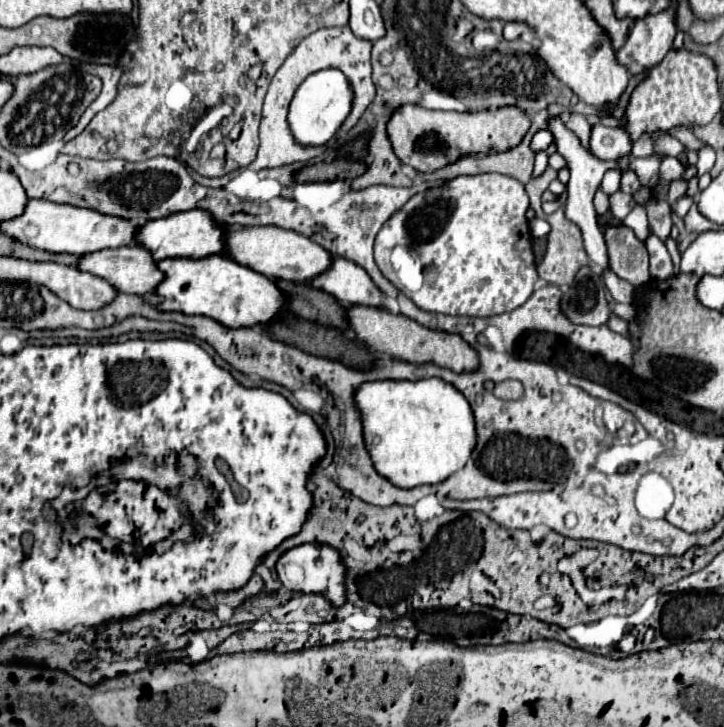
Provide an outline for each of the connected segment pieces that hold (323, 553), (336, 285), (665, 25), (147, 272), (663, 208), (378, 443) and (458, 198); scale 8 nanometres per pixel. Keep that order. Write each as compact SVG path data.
M308 543L308 545L294 547L286 555L280 557L276 571L282 585L288 591L322 593L322 597L326 597L326 601L332 607L346 605L346 563L342 561L342 557L338 557L338 551L330 545Z
M334 257L332 267L312 281L314 287L336 297L344 307L366 305L366 307L384 307L384 293L370 281L370 275L352 261L344 257Z
M674 9L646 17L646 21L636 21L628 41L622 49L618 49L616 57L624 67L628 67L630 73L652 69L672 49L676 31L678 27L674 25Z
M140 245L116 247L116 249L102 249L102 251L84 255L78 261L76 267L80 271L88 271L92 275L98 275L98 277L106 279L120 293L148 293L150 289L154 289L154 285L158 285L158 281L162 281L162 273L158 273L158 263Z
M648 203L646 205L648 211L648 223L650 223L650 231L662 239L664 243L670 237L670 229L672 229L672 219L670 219L670 205L668 203Z
M436 377L414 383L364 383L356 395L356 405L362 415L366 449L376 471L404 489L444 481L464 467L476 443L474 415L468 401L454 385Z
M500 173L460 175L442 187L416 193L380 229L374 243L374 257L384 277L410 297L420 309L444 315L490 317L520 307L538 279L526 209L530 207L524 185Z

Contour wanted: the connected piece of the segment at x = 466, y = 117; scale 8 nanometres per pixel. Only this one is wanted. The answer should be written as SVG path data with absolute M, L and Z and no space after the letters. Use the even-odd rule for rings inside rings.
M402 105L392 113L386 125L386 133L390 137L394 155L404 165L414 167L416 171L432 173L444 167L446 163L456 161L464 153L504 151L508 147L514 147L522 141L528 127L530 127L528 115L514 105L484 109L476 113L432 111L432 109L422 109L418 105Z

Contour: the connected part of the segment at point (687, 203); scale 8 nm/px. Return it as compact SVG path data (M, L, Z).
M686 195L686 197L682 197L682 199L678 199L678 201L674 201L671 204L671 208L680 217L680 219L684 219L686 217L686 213L690 211L690 207L694 205L694 201L696 201L696 197L690 197L690 195Z

